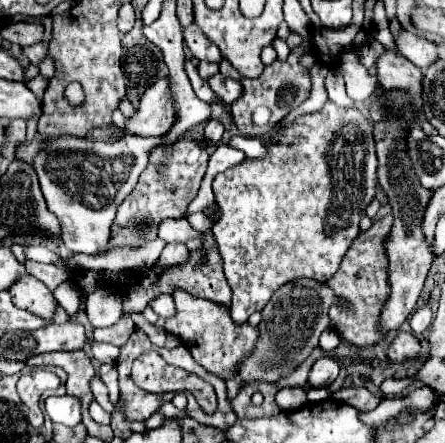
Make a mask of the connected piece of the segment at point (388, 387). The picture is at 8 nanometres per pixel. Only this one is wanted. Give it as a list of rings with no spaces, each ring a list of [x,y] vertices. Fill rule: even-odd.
[[[389,377],[389,379],[385,379],[385,381],[381,383],[381,389],[383,389],[385,395],[397,395],[397,393],[401,393],[411,381],[413,381],[411,377],[405,377],[405,379],[399,379],[399,381],[395,381],[395,379]]]

